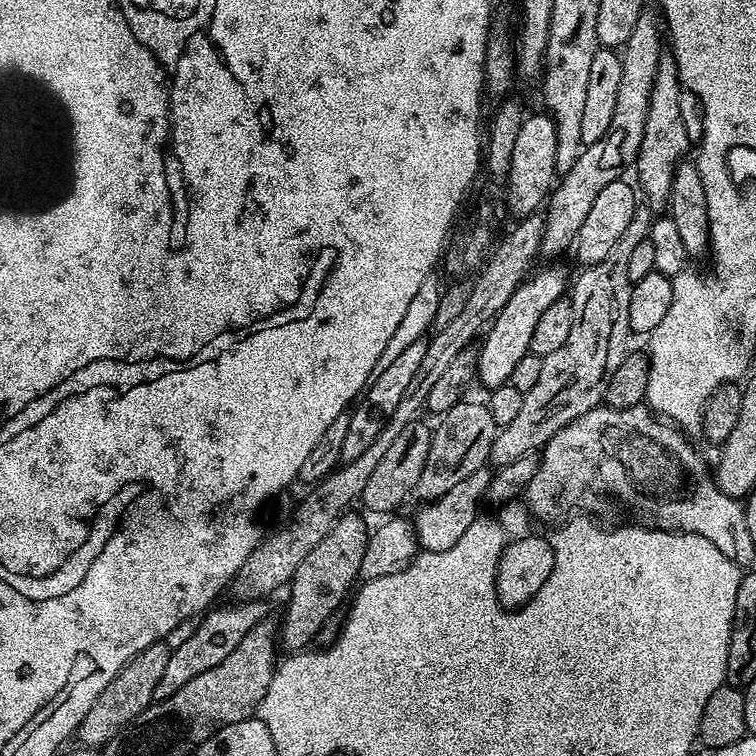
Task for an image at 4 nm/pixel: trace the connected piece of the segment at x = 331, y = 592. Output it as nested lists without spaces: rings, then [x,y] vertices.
[[[350,515],[341,516],[322,542],[314,546],[294,570],[287,589],[288,605],[284,608],[284,621],[278,624],[279,643],[283,647],[285,644],[289,653],[295,654],[307,649],[311,645],[308,643],[319,637],[329,623],[328,619],[339,610],[344,599],[344,603],[349,599],[354,585],[360,580],[359,567],[366,553],[370,525],[362,517]]]

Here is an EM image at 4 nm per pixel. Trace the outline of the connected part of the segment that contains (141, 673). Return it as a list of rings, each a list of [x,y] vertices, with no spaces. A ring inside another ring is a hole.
[[[161,642],[146,646],[146,650],[130,658],[130,662],[122,666],[120,673],[110,682],[110,686],[106,686],[106,690],[98,694],[98,702],[90,706],[86,718],[82,718],[82,722],[77,726],[75,739],[83,747],[99,750],[112,741],[123,728],[133,724],[154,703],[154,686],[161,681],[169,653],[167,645]]]

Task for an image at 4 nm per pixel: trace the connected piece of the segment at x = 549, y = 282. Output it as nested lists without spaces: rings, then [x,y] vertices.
[[[544,268],[541,272],[533,271],[523,283],[514,290],[513,296],[505,304],[505,308],[497,313],[483,333],[484,345],[479,345],[476,354],[475,379],[485,384],[488,390],[502,387],[509,383],[514,366],[524,355],[530,353],[530,337],[538,327],[538,318],[544,311],[565,295],[570,284],[567,276],[560,268]]]

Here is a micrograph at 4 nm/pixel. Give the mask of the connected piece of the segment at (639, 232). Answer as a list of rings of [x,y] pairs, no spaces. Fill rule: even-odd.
[[[648,206],[637,207],[630,226],[626,226],[614,250],[610,250],[602,262],[581,267],[580,273],[574,276],[570,284],[574,310],[574,327],[570,329],[570,338],[566,338],[562,350],[554,350],[554,354],[543,357],[542,374],[534,387],[524,394],[518,415],[497,431],[488,455],[496,468],[518,462],[518,458],[523,456],[539,453],[544,444],[558,434],[558,430],[582,418],[582,414],[601,407],[606,382],[610,374],[618,370],[626,355],[624,343],[630,337],[630,294],[634,283],[626,274],[626,265],[634,246],[649,239],[654,219],[651,211],[653,209]]]

